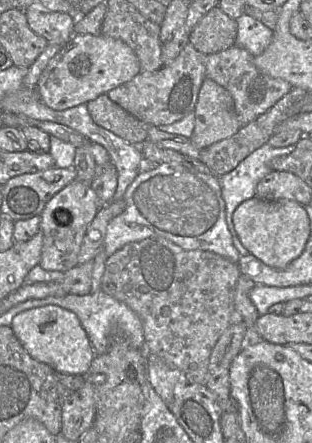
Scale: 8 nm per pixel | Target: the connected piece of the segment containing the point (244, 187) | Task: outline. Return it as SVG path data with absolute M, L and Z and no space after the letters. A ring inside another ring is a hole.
M266 143L244 158L232 171L220 177L227 226L240 256L246 256L250 253L238 238L233 224L233 213L242 202L256 197L256 188L259 181L272 171L271 160L275 157L290 154L294 148L295 145L275 148Z

